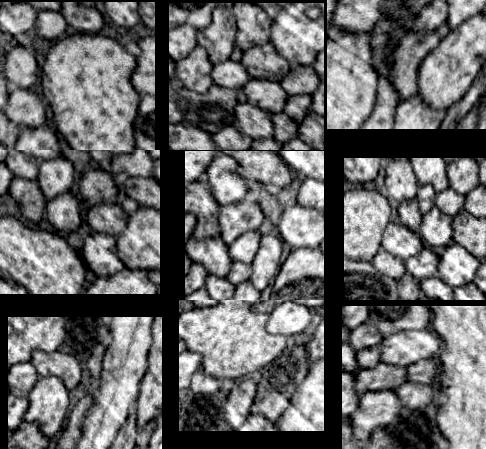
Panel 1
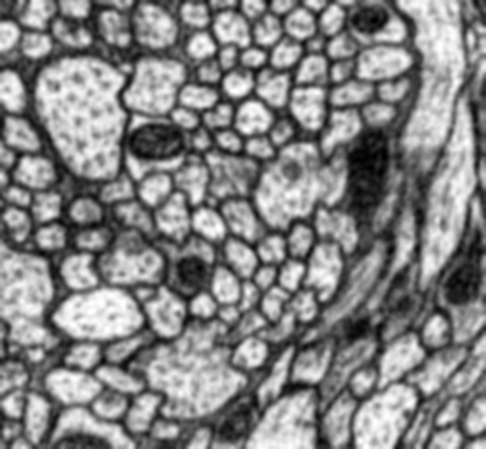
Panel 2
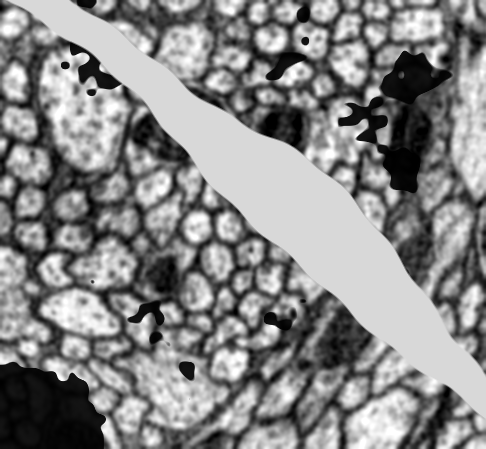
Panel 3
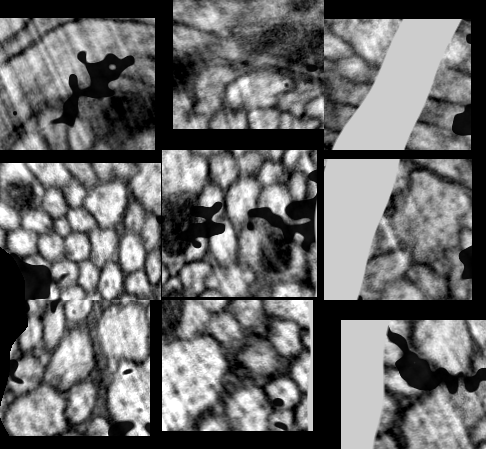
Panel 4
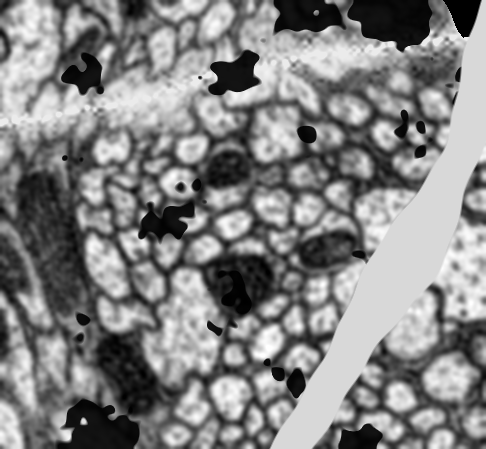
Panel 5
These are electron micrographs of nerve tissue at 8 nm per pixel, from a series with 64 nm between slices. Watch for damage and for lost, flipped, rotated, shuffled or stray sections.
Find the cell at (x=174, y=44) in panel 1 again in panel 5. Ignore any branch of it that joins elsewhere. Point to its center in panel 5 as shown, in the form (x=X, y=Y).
(x=307, y=210)

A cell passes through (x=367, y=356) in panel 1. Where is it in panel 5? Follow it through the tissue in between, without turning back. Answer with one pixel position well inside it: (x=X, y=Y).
(x=231, y=435)

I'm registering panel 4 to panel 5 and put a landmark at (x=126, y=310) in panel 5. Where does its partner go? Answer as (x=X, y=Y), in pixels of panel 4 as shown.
(x=216, y=89)

